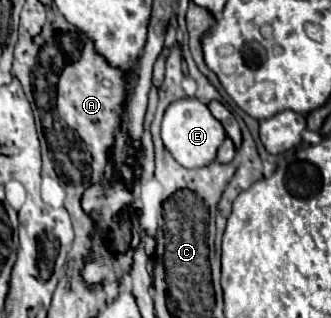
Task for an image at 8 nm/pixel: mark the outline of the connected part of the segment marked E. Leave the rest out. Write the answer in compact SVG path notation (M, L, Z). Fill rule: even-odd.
M198 98L176 100L164 112L164 120L162 120L164 146L174 156L174 160L178 164L182 164L184 168L202 168L202 166L214 162L216 152L224 138L226 138L226 132L224 132L222 124L210 114L208 106L204 102L200 102Z

